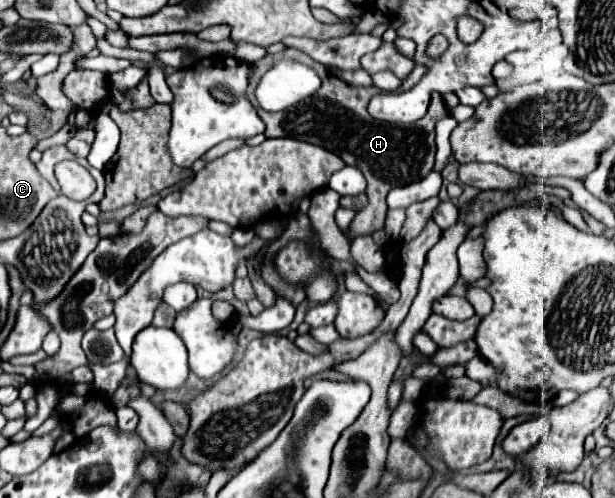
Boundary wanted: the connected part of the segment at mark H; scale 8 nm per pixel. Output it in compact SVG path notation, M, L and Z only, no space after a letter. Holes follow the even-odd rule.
M288 47L280 53L267 54L253 65L255 65L255 71L249 77L249 87L247 87L245 95L257 109L257 115L267 125L265 137L291 137L291 139L307 141L307 143L313 143L313 145L321 145L321 147L333 151L335 155L339 155L347 165L359 167L363 171L365 179L367 179L369 205L357 213L357 217L353 219L353 223L347 231L347 237L353 239L353 237L359 237L359 235L365 235L365 233L375 233L377 229L383 229L385 227L385 217L383 217L385 197L387 197L389 189L415 183L415 181L423 179L427 173L433 171L433 163L435 163L435 123L449 115L447 105L443 109L443 97L439 93L431 93L427 117L423 117L421 121L411 123L411 125L401 125L401 129L399 129L397 123L393 125L393 123L377 121L369 115L367 105L369 105L369 99L375 93L379 93L377 87L369 87L369 89L349 87L341 79L337 79L333 73L329 73L329 69L325 65L314 61L300 50ZM283 58L295 59L310 67L315 67L315 71L319 73L323 83L321 83L321 89L315 93L313 99L305 99L305 101L293 105L287 111L265 113L263 109L258 107L254 96L255 87L267 72L267 69L277 59ZM365 165L369 165L371 171L365 171Z

